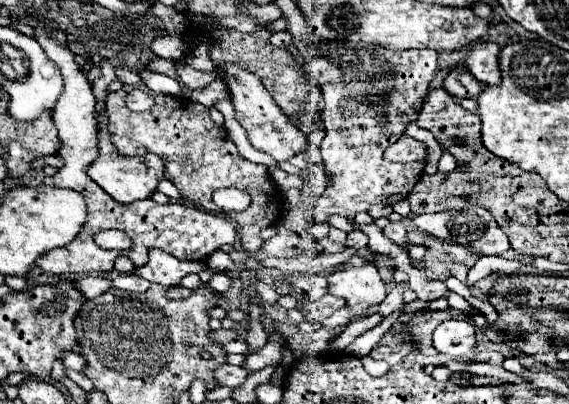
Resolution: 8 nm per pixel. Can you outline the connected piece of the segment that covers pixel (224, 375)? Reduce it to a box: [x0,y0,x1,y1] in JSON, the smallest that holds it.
[218,364,252,388]

